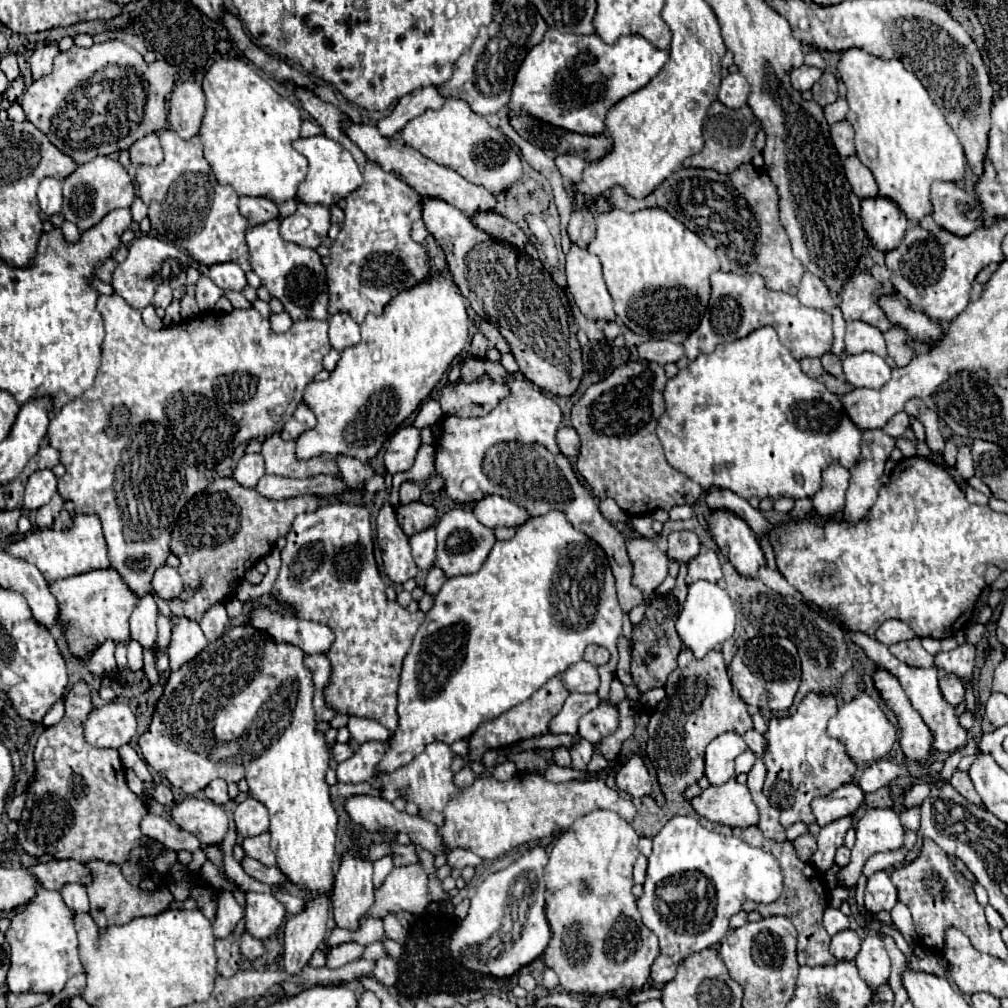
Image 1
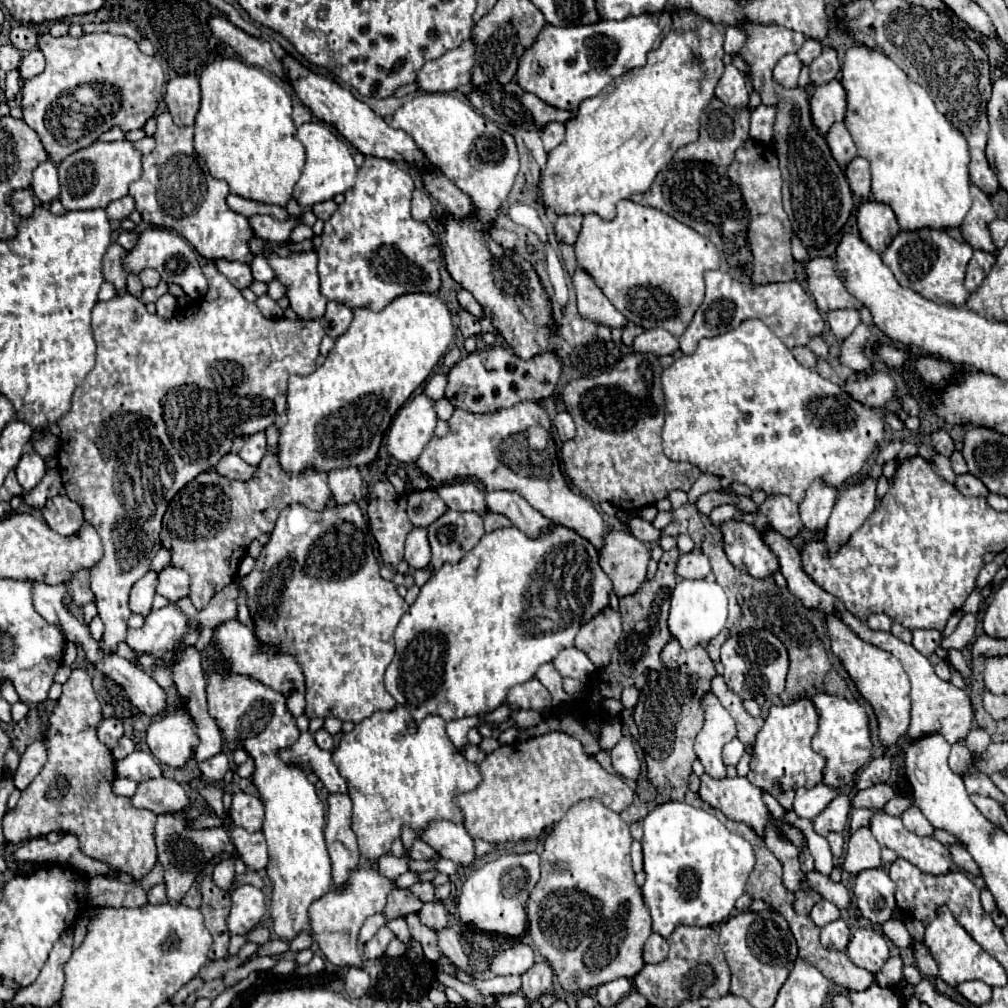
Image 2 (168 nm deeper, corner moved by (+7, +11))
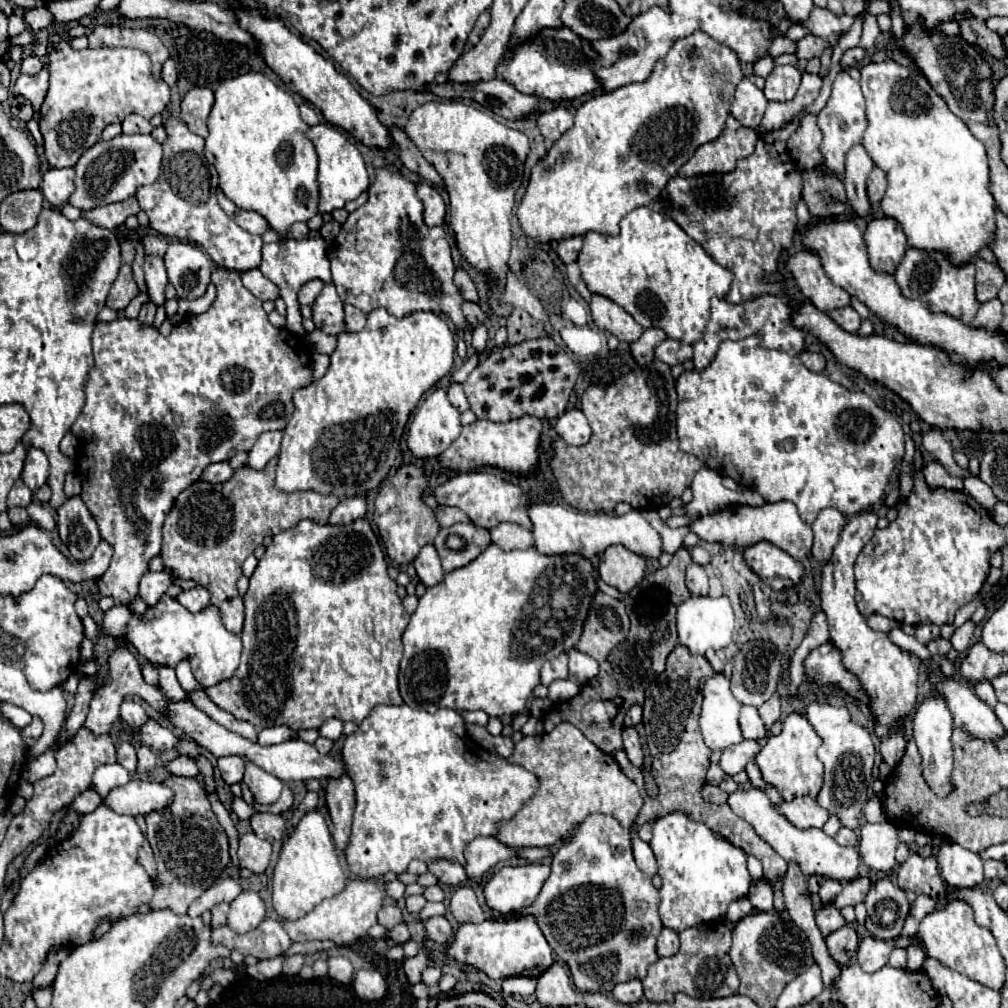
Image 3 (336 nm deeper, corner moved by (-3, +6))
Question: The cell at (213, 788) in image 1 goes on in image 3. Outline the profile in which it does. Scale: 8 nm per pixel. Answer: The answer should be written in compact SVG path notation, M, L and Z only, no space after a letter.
M224 756L224 758L218 758L218 770L226 784L242 782L244 762L240 760L240 756Z

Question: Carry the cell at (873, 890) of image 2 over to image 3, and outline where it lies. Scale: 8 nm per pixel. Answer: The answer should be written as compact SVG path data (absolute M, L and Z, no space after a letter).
M878 878L872 884L864 904L868 910L866 918L868 932L874 938L882 940L898 938L904 920L910 912L910 904L904 890L900 890L890 878Z

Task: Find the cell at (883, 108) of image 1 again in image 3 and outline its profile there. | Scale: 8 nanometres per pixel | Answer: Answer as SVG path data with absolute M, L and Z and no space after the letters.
M886 60L870 62L860 70L860 74L868 116L862 146L888 178L882 212L900 222L908 236L908 246L916 246L920 250L948 250L948 254L952 254L952 262L970 262L982 246L992 242L994 234L996 204L988 190L988 158L984 144L948 110L946 102L932 90L920 72L900 66L894 60Z

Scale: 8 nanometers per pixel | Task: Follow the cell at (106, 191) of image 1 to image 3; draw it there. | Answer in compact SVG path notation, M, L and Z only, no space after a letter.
M120 134L110 142L100 140L96 146L88 148L74 166L76 190L68 202L82 212L108 206L112 202L124 202L126 198L134 196L140 186L156 182L160 174L160 160L162 146L150 134Z

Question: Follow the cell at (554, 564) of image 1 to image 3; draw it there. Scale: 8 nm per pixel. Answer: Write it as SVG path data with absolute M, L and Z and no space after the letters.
M490 544L476 560L472 560L470 564L452 570L444 576L444 580L432 588L426 590L426 594L420 598L420 604L416 608L416 612L410 618L410 624L406 626L404 634L402 634L402 644L404 644L404 658L400 664L400 676L398 676L398 684L400 684L400 696L404 700L404 704L408 704L410 708L420 708L426 710L430 714L434 714L438 708L452 708L456 712L464 712L464 710L484 710L488 716L512 716L518 714L520 710L524 710L534 686L540 684L540 668L544 666L544 662L576 648L580 636L582 636L582 628L584 622L588 618L592 600L598 592L598 572L592 560L580 556L580 554L564 554L564 556L546 556L540 554L534 546L528 548L526 552L504 552L500 550L496 544Z

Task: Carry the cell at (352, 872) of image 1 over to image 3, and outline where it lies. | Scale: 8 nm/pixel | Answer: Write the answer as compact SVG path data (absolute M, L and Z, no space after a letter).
M348 774L338 780L328 780L326 786L326 804L334 824L334 844L340 854L346 852L350 842L350 828L352 828L352 814L354 814L354 786Z

